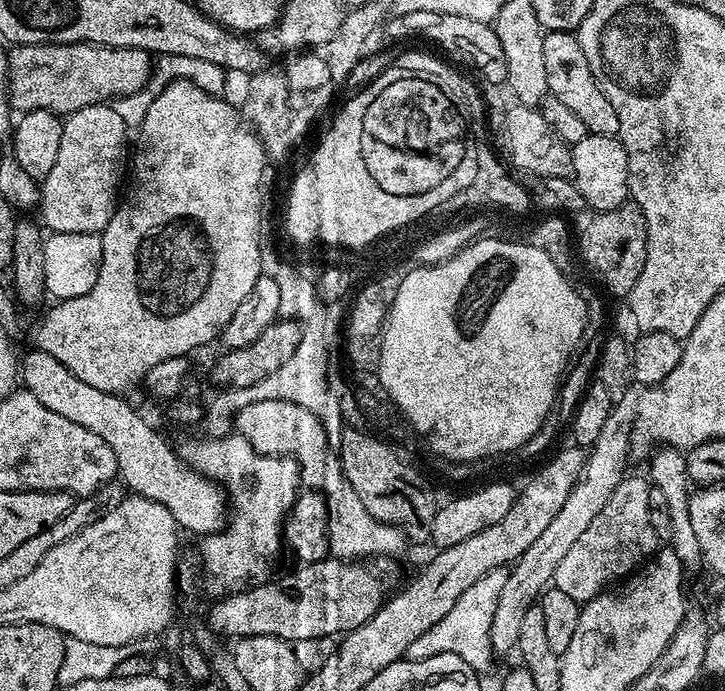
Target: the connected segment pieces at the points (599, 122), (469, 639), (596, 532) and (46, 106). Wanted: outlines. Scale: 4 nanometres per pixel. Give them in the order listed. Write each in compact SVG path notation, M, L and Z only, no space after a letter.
M545 31L542 47L546 61L546 82L551 96L563 102L588 127L591 135L619 137L618 110L614 110L610 98L606 98L603 88L594 78L590 62L586 62L586 54L582 54L579 39L572 32Z
M496 568L490 574L478 578L478 582L474 582L474 586L470 586L470 590L466 590L466 594L458 598L458 602L454 602L450 614L446 614L442 622L430 626L430 630L426 630L422 638L418 638L411 644L407 659L421 660L430 658L434 654L449 652L458 654L458 658L462 658L462 662L469 664L477 674L484 674L494 659L490 642L490 626L494 622L498 598L502 594L502 586L507 577L508 572L504 568Z
M632 475L618 485L602 510L598 510L590 526L582 530L578 542L570 546L570 554L562 558L560 569L554 577L555 587L566 590L566 594L575 600L593 600L609 586L635 573L657 551L654 526L650 526L649 487L649 481Z
M22 44L8 52L8 99L23 114L46 110L69 114L91 104L115 101L115 96L132 96L144 88L152 72L153 57L142 48L105 48L102 44Z

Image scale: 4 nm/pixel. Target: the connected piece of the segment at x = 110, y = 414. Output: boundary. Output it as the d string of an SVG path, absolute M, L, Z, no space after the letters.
M34 348L22 358L20 374L23 385L48 410L86 426L98 434L114 451L117 471L125 487L135 495L150 498L170 510L177 525L205 536L223 528L228 516L227 497L222 488L207 476L180 462L161 434L154 430L124 399L113 392L97 390L54 358Z

